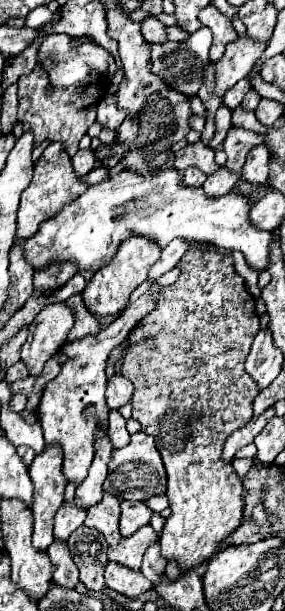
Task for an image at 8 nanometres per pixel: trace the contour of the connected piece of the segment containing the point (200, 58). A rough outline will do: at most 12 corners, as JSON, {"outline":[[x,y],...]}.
{"outline":[[199,28],[173,54],[151,46],[153,74],[191,96],[209,66],[211,32]]}

